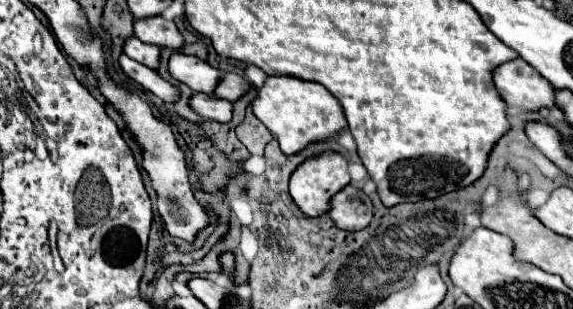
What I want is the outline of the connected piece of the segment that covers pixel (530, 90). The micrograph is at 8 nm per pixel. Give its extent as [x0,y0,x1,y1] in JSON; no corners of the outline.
[493,58,555,110]

